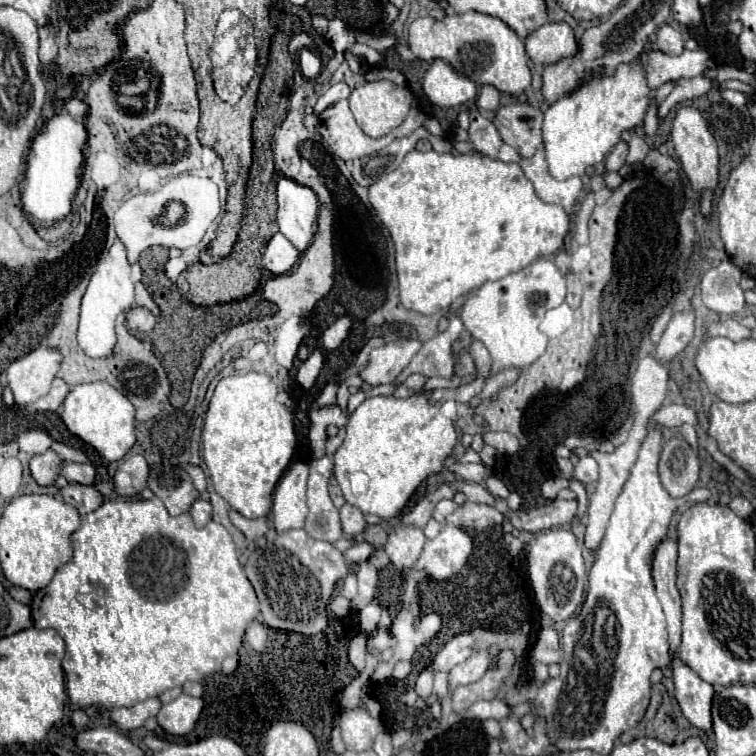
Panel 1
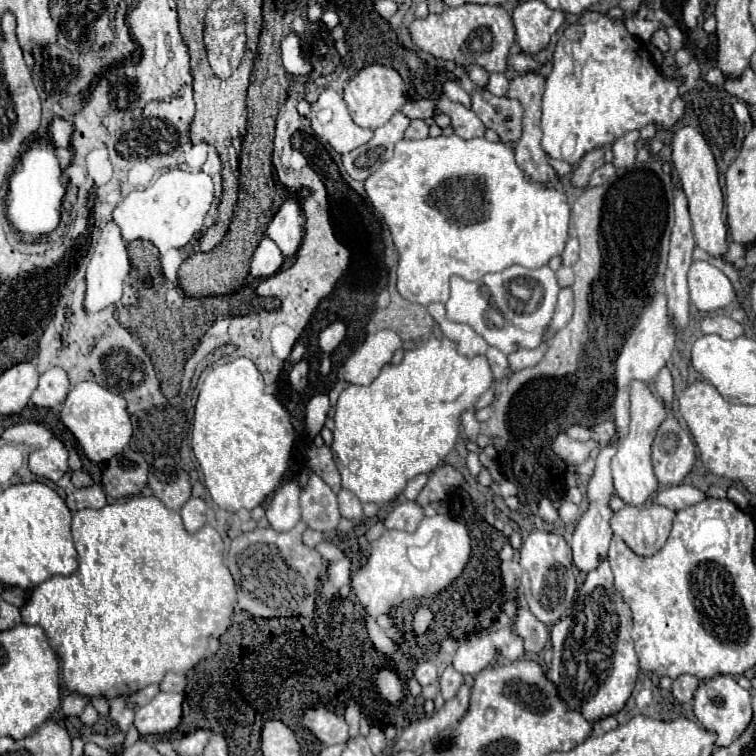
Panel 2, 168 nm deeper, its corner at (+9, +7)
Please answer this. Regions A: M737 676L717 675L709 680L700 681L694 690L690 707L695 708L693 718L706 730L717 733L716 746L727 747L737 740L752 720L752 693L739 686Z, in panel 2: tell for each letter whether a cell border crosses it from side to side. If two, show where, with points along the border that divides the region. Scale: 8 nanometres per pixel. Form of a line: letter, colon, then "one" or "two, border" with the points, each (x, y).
A: one

